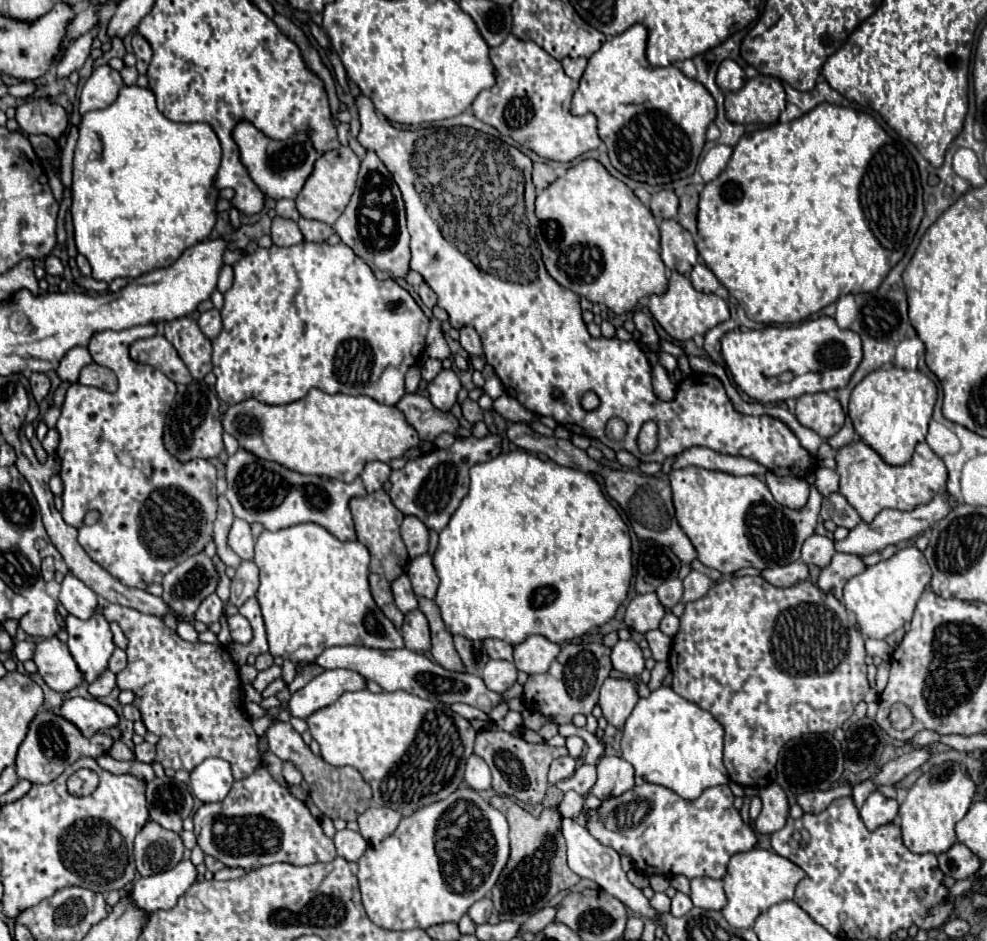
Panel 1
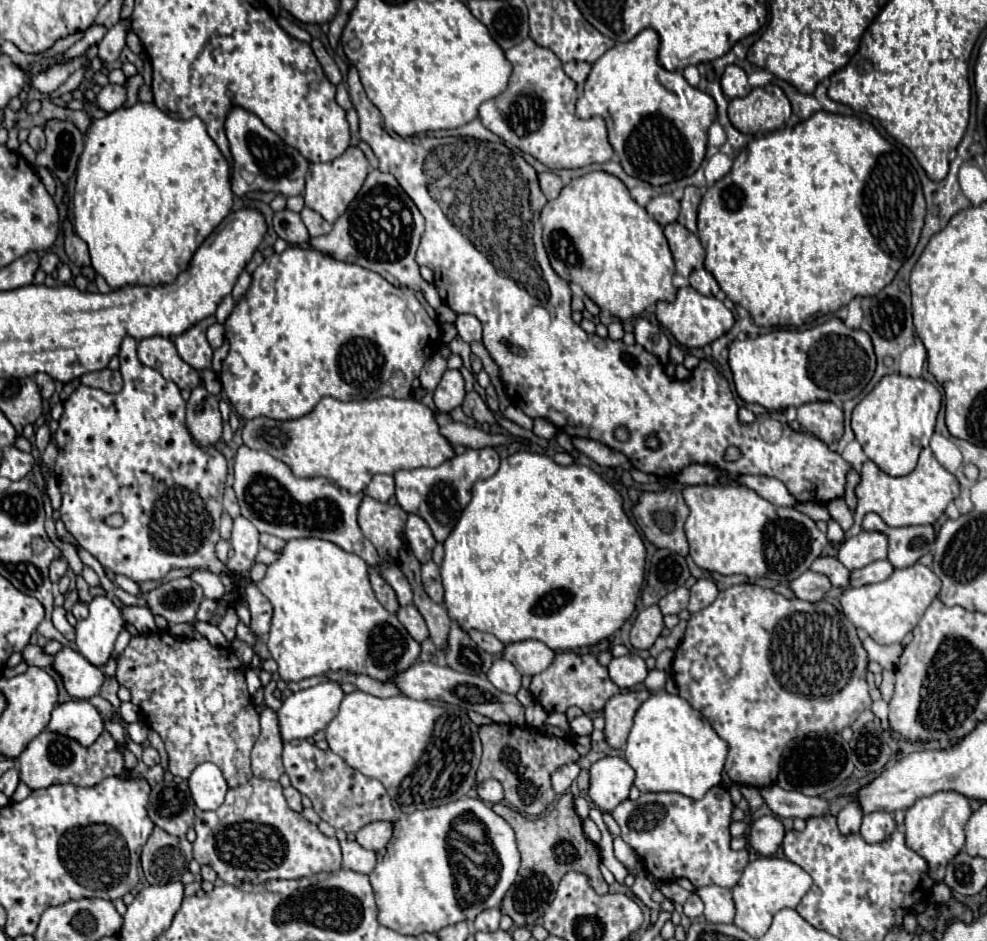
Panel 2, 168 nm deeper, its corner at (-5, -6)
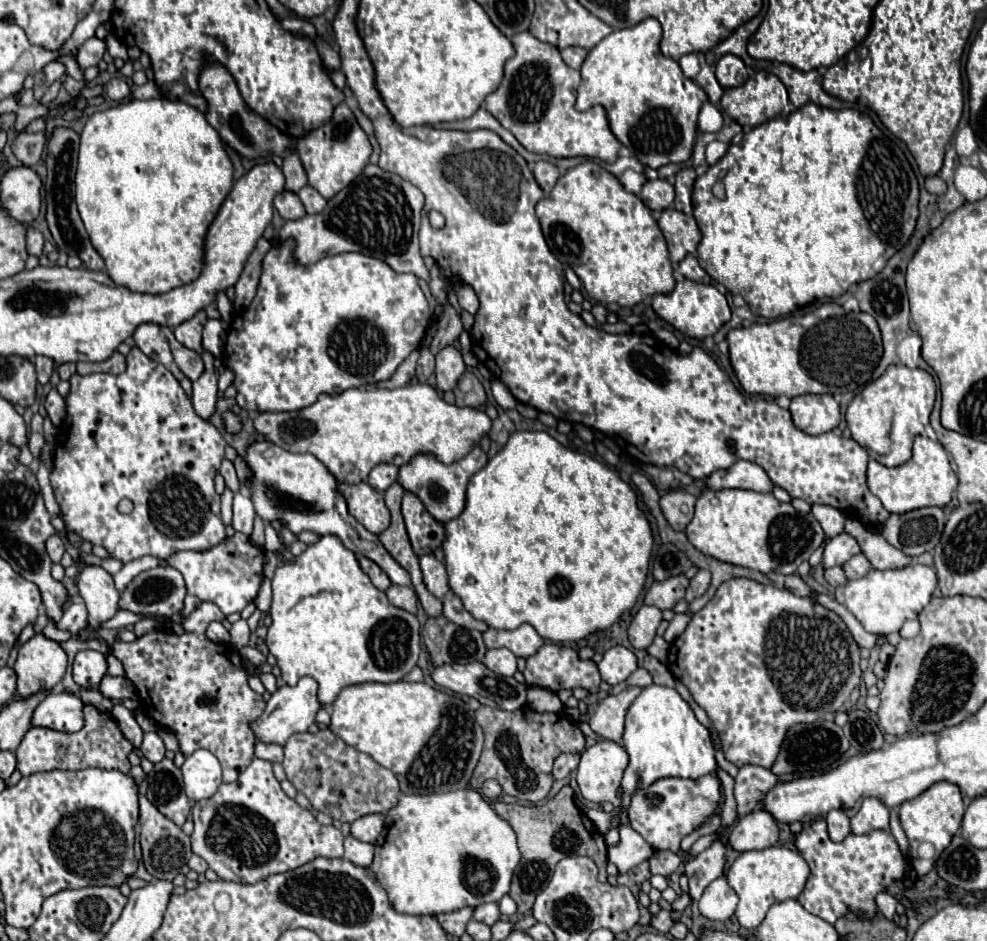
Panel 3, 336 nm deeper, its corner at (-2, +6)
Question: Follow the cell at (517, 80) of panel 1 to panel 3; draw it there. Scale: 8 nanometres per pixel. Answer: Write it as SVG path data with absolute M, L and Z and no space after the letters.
M529 31L517 33L511 37L511 43L515 47L515 55L505 63L505 77L497 91L487 95L485 99L485 109L507 129L511 131L517 141L531 153L545 153L551 157L597 157L603 161L615 161L617 151L621 143L617 137L611 133L605 109L601 105L591 107L589 111L577 111L575 109L575 97L577 97L577 87L581 81L580 71L571 69L563 63L559 49L539 41L533 37Z

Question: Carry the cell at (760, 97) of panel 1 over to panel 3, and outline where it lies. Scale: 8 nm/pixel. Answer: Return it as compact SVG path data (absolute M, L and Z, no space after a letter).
M759 71L745 85L725 89L721 97L723 111L739 125L757 127L781 115L787 105L787 89L773 75Z

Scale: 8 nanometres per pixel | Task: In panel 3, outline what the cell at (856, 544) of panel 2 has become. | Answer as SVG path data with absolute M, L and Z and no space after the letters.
M843 531L837 537L829 539L829 543L825 547L825 553L823 553L823 565L825 567L843 565L843 561L851 559L857 553L861 553L857 539L853 535L849 535L849 533Z

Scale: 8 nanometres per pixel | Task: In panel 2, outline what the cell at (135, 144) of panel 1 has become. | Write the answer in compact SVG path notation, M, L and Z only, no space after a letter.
M138 101L130 109L116 109L108 113L104 119L96 119L86 135L86 147L78 163L78 175L76 175L76 189L74 189L74 201L72 201L72 211L74 211L74 227L76 233L88 243L90 257L92 257L92 267L98 275L106 279L110 289L122 289L128 285L146 285L146 287L156 287L156 285L170 285L176 281L178 273L186 271L190 265L192 255L196 249L202 245L202 241L222 223L222 219L230 213L232 209L232 189L230 189L230 167L226 157L220 153L216 143L210 139L206 125L198 119L192 117L188 121L184 119L174 119L160 111L154 103L142 103Z

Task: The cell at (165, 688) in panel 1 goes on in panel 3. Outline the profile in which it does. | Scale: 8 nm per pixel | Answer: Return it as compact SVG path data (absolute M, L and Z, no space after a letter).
M203 601L187 619L185 619L185 633L175 635L173 631L165 629L153 629L151 633L145 633L137 637L131 643L115 641L111 645L111 653L123 663L125 677L135 685L139 703L143 711L161 727L167 727L175 733L179 741L179 751L189 757L197 749L211 751L221 767L223 767L223 781L231 783L237 781L237 777L249 767L253 761L253 745L255 745L255 733L251 729L251 723L257 721L265 709L265 701L261 695L249 689L247 685L247 669L243 667L241 655L235 647L215 643L205 635L205 629L211 621L219 619L219 607L211 601Z

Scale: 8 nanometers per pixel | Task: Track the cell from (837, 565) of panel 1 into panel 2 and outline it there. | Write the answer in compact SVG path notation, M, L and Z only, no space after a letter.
M888 559L882 561L872 561L870 565L852 571L852 587L860 587L860 585L868 585L868 583L880 583L886 581L886 577L890 577L890 573L894 571L894 567L890 565Z

